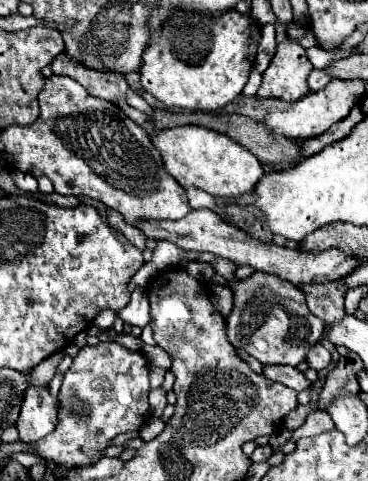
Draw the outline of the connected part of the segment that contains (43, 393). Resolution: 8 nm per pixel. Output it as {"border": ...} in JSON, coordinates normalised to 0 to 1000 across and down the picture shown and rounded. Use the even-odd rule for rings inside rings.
{"border":[[[87,769],[65,773],[65,782],[76,807],[65,819],[43,890],[60,919],[103,919],[152,890],[158,836],[136,819],[136,802],[92,802]],[[65,861],[76,861],[76,869]]]}

